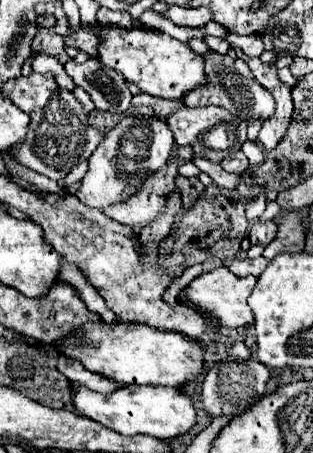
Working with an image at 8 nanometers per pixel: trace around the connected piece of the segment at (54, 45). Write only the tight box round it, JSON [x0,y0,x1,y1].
[32,28,70,64]

